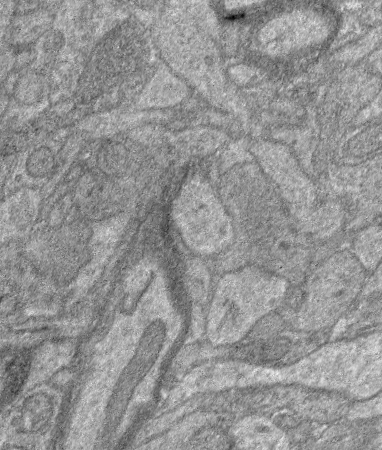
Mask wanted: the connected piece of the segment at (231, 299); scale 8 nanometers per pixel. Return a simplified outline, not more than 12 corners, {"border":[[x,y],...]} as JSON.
{"border":[[255,265],[213,274],[206,340],[240,343],[291,287]]}

